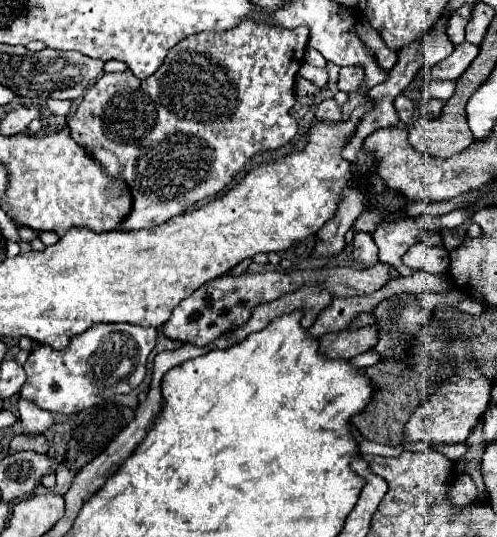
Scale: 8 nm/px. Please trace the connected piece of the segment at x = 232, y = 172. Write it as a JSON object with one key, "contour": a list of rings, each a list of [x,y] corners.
{"contour":[[[246,16],[246,20],[240,20],[234,28],[230,28],[226,32],[202,32],[202,34],[188,36],[186,40],[180,40],[168,52],[168,58],[164,60],[164,64],[146,80],[138,80],[130,70],[126,70],[122,74],[104,74],[102,78],[98,78],[98,82],[84,94],[84,102],[80,104],[78,112],[68,120],[68,126],[72,130],[74,140],[78,140],[78,144],[86,152],[94,154],[94,158],[104,164],[104,168],[110,176],[118,176],[118,178],[126,180],[126,184],[130,186],[132,196],[134,196],[134,206],[132,206],[130,216],[122,222],[124,230],[152,228],[152,226],[158,226],[158,224],[170,220],[172,216],[184,214],[186,206],[188,208],[196,206],[196,202],[200,202],[208,196],[216,196],[226,186],[230,186],[232,180],[242,172],[242,168],[254,156],[278,150],[280,146],[288,144],[294,138],[294,134],[298,132],[298,124],[290,116],[290,108],[294,106],[294,80],[296,80],[300,66],[304,64],[304,54],[308,48],[308,34],[310,32],[306,26],[300,26],[300,28],[284,28],[282,26],[282,28],[278,28],[278,26],[264,24],[264,22],[255,19],[254,16]]]}

